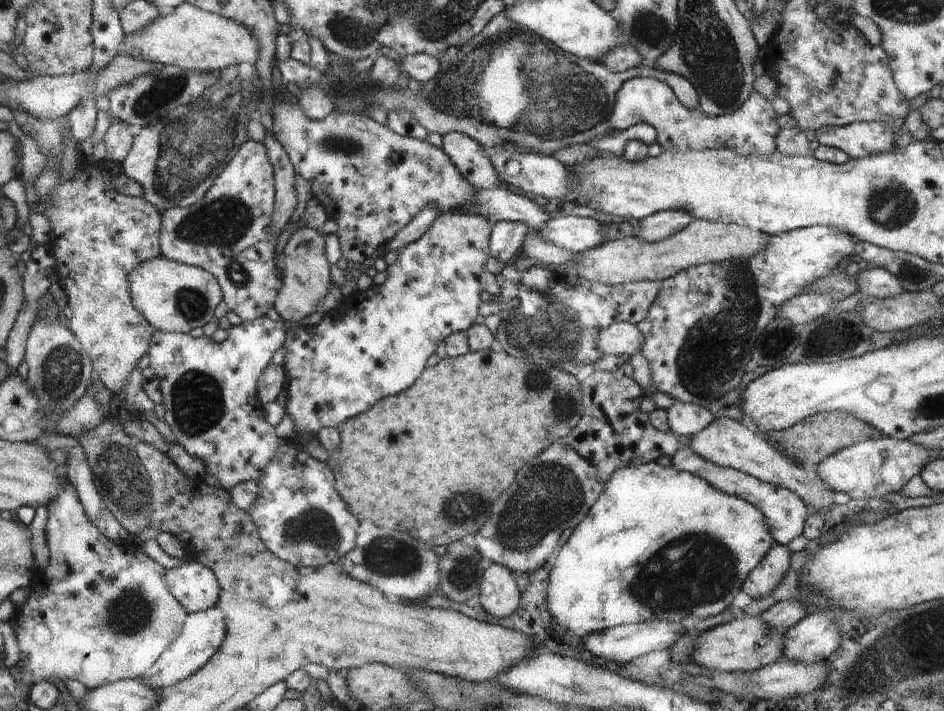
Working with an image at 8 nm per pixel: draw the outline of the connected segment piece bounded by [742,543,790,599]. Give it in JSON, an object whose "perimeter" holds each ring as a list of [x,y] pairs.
{"perimeter":[[[774,544],[767,556],[745,580],[742,590],[753,599],[761,599],[782,582],[790,568],[790,554],[786,545]]]}

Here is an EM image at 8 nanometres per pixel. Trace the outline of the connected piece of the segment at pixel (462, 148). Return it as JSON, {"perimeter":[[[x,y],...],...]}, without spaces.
{"perimeter":[[[446,133],[442,137],[443,150],[459,170],[479,189],[494,189],[502,185],[499,174],[486,156],[484,147],[462,133]]]}

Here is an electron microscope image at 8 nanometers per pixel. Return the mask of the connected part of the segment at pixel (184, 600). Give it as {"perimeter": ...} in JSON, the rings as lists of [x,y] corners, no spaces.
{"perimeter":[[[201,559],[190,560],[179,567],[170,569],[165,574],[165,583],[168,590],[186,607],[190,613],[210,610],[219,605],[223,591],[217,572],[206,566]]]}

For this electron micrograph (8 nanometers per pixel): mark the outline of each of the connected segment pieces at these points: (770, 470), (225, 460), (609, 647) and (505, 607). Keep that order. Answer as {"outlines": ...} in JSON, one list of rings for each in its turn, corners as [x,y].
{"outlines":[[[[717,418],[712,424],[686,442],[703,459],[708,459],[718,466],[736,469],[764,482],[794,491],[807,504],[810,512],[818,512],[822,515],[832,510],[830,509],[832,490],[828,486],[824,486],[824,480],[818,478],[817,472],[812,469],[808,472],[800,466],[794,466],[784,454],[772,450],[772,446],[764,438],[756,436],[755,432],[750,432],[746,426],[742,426],[740,422],[734,419]]],[[[266,315],[254,320],[242,321],[232,332],[228,342],[218,343],[212,337],[193,338],[188,333],[173,333],[157,329],[150,349],[150,366],[159,376],[157,382],[162,390],[167,413],[165,420],[177,437],[178,442],[194,456],[202,458],[210,475],[219,478],[226,490],[234,490],[246,481],[257,481],[266,465],[277,454],[280,438],[262,418],[262,405],[257,397],[257,382],[262,371],[270,364],[272,355],[287,340],[285,321],[275,322]]],[[[650,621],[638,624],[616,625],[609,629],[593,633],[584,637],[584,646],[594,656],[607,658],[618,663],[630,663],[631,660],[654,650],[668,649],[670,644],[680,638],[680,630],[682,630],[681,622],[670,621]]],[[[496,563],[488,566],[479,589],[480,605],[492,616],[506,618],[520,608],[521,591],[508,567]]]]}

